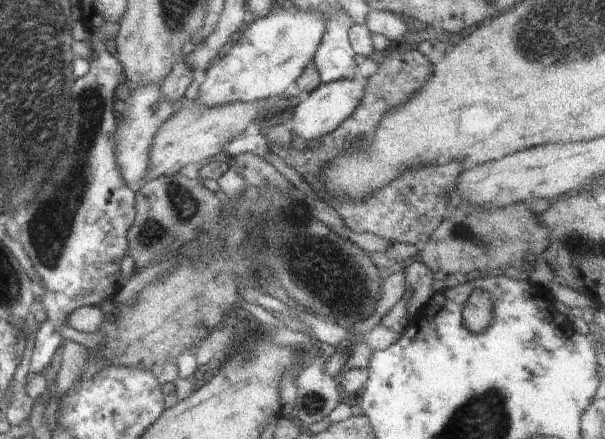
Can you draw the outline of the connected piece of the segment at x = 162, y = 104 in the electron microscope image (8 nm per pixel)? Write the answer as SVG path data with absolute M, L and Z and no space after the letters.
M150 83L140 89L134 89L132 95L128 97L126 105L128 105L128 109L124 109L124 115L122 117L116 115L119 119L116 123L116 161L118 161L118 169L126 184L134 183L133 188L137 188L149 176L148 161L150 161L150 157L148 157L148 153L150 153L152 137L156 135L160 125L173 114L174 105L160 91L158 83Z

